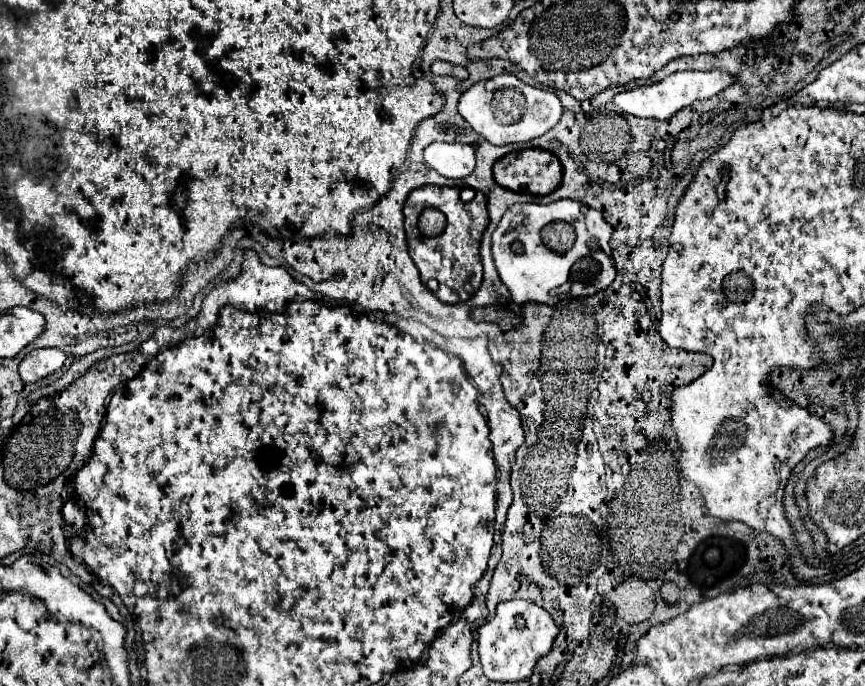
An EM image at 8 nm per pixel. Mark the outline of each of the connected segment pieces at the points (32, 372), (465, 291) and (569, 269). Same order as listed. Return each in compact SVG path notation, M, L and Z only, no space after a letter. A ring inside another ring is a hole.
M38 349L28 353L20 365L18 365L18 375L24 383L34 383L38 379L44 379L56 371L62 369L66 361L64 351L60 349Z
M420 187L408 195L404 205L404 229L408 251L422 275L422 281L426 283L428 279L436 279L440 283L440 289L436 291L440 301L464 303L480 289L482 283L480 241L486 225L488 225L488 209L486 209L486 197L482 193L476 193L476 197L470 203L464 203L460 199L460 187Z
M560 199L548 205L536 205L536 203L520 203L514 205L498 223L494 235L492 235L492 255L498 269L498 275L502 283L510 289L512 299L516 303L546 303L546 297L552 289L564 285L570 281L570 295L572 297L586 297L594 295L598 291L604 291L616 277L612 249L610 249L610 235L612 225L606 223L600 211L586 207L572 199ZM514 213L526 213L526 219L516 229L510 229L510 221Z

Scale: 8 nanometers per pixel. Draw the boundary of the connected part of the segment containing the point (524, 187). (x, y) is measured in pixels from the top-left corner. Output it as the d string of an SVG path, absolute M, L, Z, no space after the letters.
M524 149L496 161L494 179L500 187L516 193L548 195L562 181L562 165L548 151Z

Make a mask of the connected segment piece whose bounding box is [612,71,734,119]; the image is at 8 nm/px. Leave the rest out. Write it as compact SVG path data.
M680 71L674 73L654 85L642 85L630 91L622 91L614 95L614 105L618 105L624 113L634 117L648 117L648 119L670 119L678 109L692 105L698 99L708 99L726 89L734 83L734 77L724 71Z

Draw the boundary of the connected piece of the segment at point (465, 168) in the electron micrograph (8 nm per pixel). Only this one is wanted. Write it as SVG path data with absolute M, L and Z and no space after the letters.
M432 143L424 149L428 167L438 171L442 177L462 179L474 171L474 149L462 143Z

